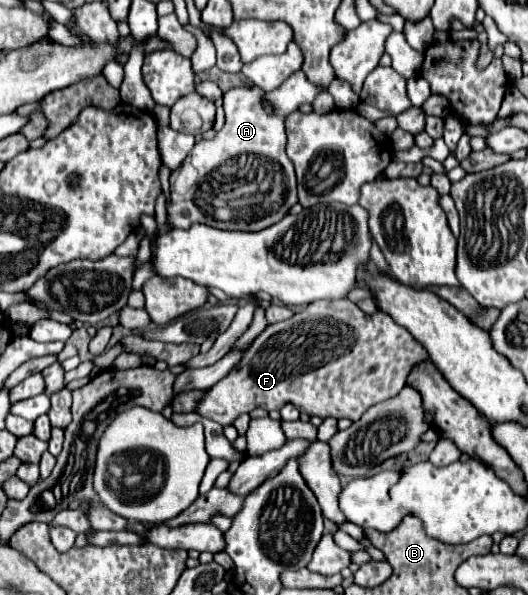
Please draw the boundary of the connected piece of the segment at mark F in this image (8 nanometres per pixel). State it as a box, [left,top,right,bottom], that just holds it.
[195,300,429,426]

